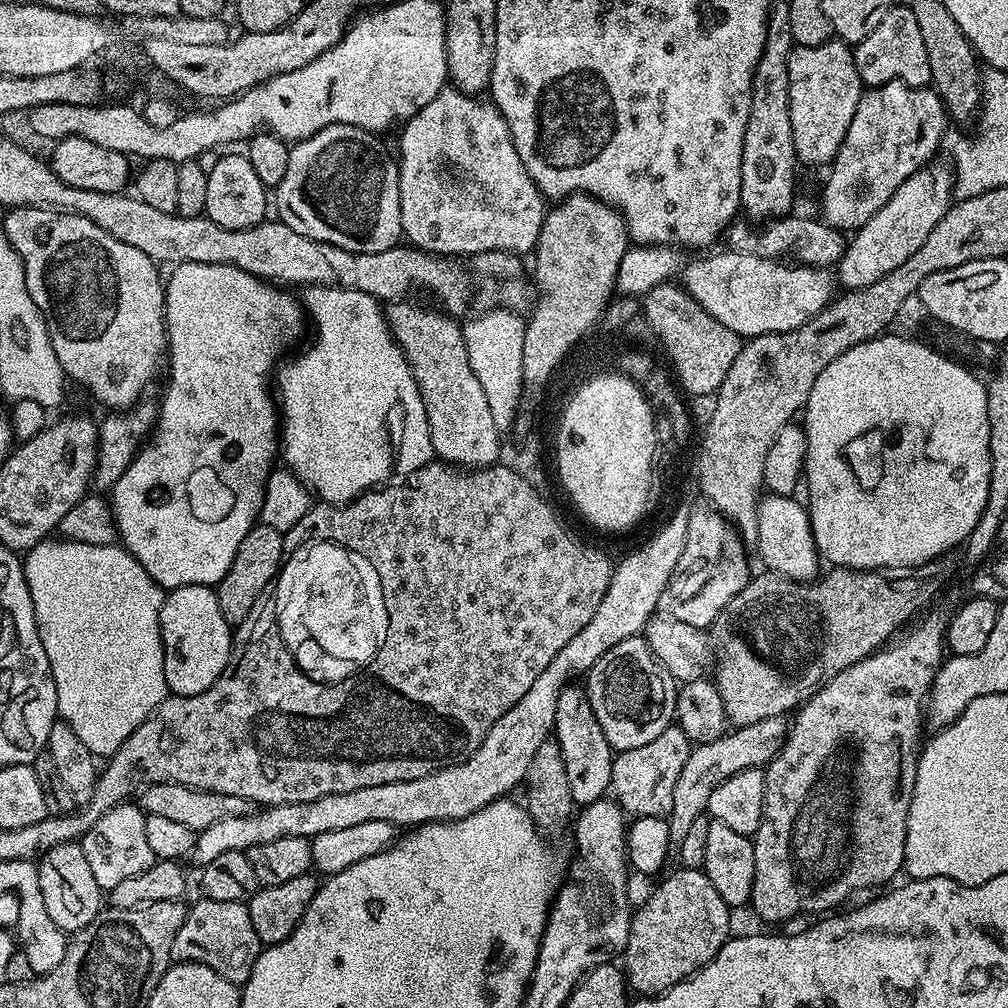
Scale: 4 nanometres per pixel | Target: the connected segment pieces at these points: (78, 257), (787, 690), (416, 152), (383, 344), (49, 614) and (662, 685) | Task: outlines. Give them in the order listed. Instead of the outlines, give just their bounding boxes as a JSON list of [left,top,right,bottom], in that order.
[[2,206,166,410],[710,558,952,728],[398,86,546,258],[274,286,434,504],[22,538,170,758],[586,635,678,753]]

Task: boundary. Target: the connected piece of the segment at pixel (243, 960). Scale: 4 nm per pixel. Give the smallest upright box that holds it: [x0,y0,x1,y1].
[170,898,262,986]

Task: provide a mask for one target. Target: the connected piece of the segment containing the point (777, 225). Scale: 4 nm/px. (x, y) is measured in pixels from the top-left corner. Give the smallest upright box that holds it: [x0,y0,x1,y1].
[726,214,846,269]

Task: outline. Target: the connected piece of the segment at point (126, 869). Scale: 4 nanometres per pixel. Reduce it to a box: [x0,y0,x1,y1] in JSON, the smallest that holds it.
[78,802,157,890]

